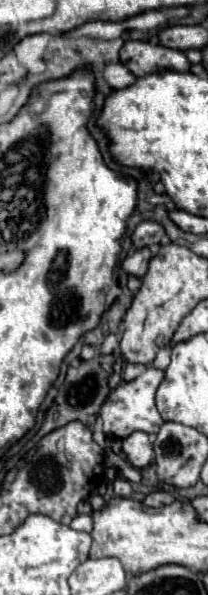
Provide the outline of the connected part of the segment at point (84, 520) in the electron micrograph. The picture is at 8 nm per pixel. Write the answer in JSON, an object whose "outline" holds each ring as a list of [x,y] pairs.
{"outline":[[[78,515],[78,517],[72,519],[70,527],[76,529],[76,531],[86,531],[86,533],[90,533],[90,531],[92,531],[92,519],[90,519],[90,515]]]}

